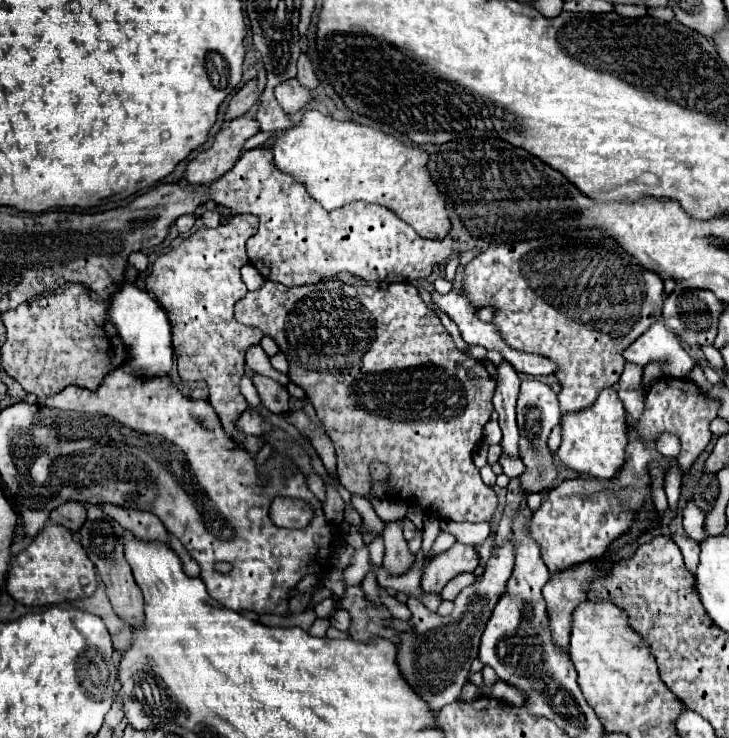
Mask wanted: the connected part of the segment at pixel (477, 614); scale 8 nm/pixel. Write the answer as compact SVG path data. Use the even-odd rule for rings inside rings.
M504 540L496 546L496 554L484 564L484 574L476 578L472 586L466 586L454 600L454 610L450 616L440 618L416 598L408 598L408 608L412 610L412 632L400 636L398 646L398 666L408 680L408 684L430 704L432 710L442 710L446 704L460 700L462 686L468 680L470 664L478 656L480 636L486 622L490 620L494 606L506 592L508 578L514 570L514 540Z

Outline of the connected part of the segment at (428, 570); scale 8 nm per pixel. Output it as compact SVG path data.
M454 544L448 552L442 552L434 560L430 560L422 574L422 590L426 594L440 592L448 580L458 576L460 572L474 572L480 564L478 550L474 544Z

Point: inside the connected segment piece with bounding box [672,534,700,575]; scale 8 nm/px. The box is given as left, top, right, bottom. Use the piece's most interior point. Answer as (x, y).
(690, 548)

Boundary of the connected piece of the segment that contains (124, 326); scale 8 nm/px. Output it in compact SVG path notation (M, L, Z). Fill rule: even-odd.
M134 284L122 286L110 298L108 320L116 324L122 342L128 346L128 352L132 354L130 364L138 366L142 376L150 376L150 374L158 376L158 374L168 374L170 372L172 352L170 352L170 324L168 324L168 316L148 292L140 290Z

